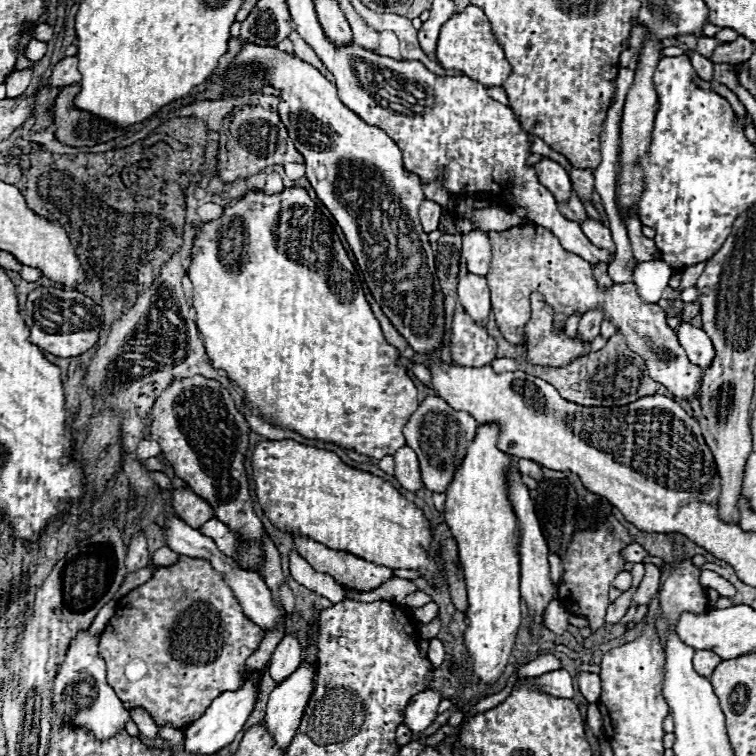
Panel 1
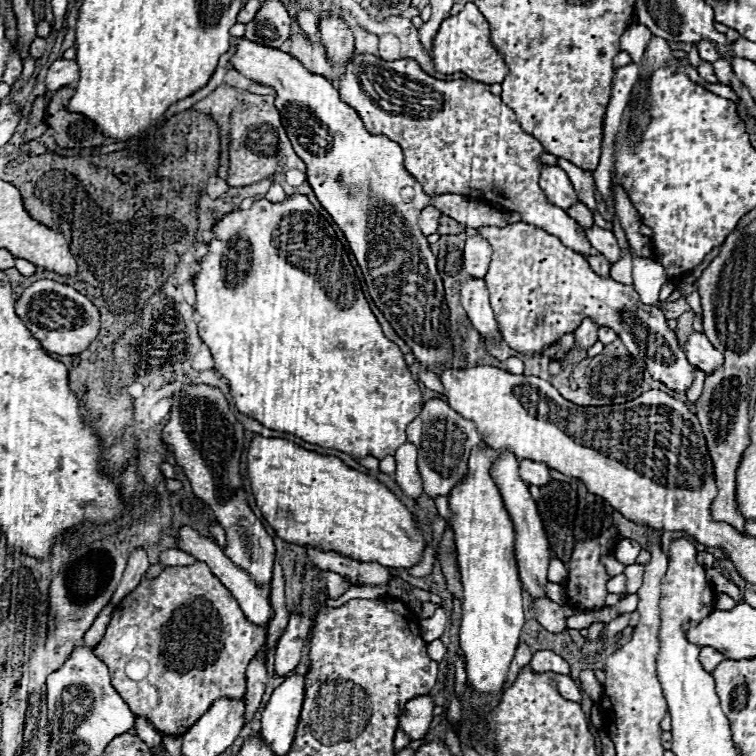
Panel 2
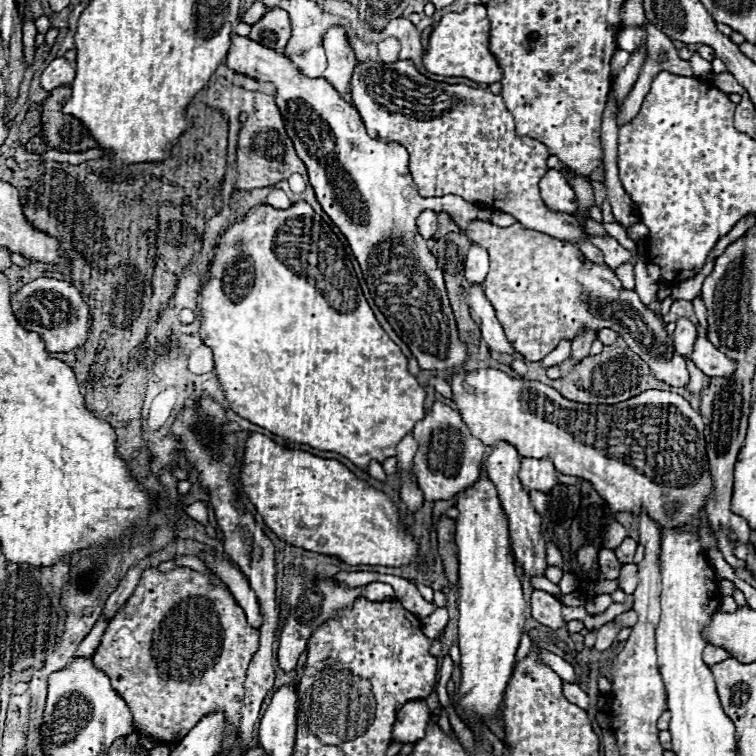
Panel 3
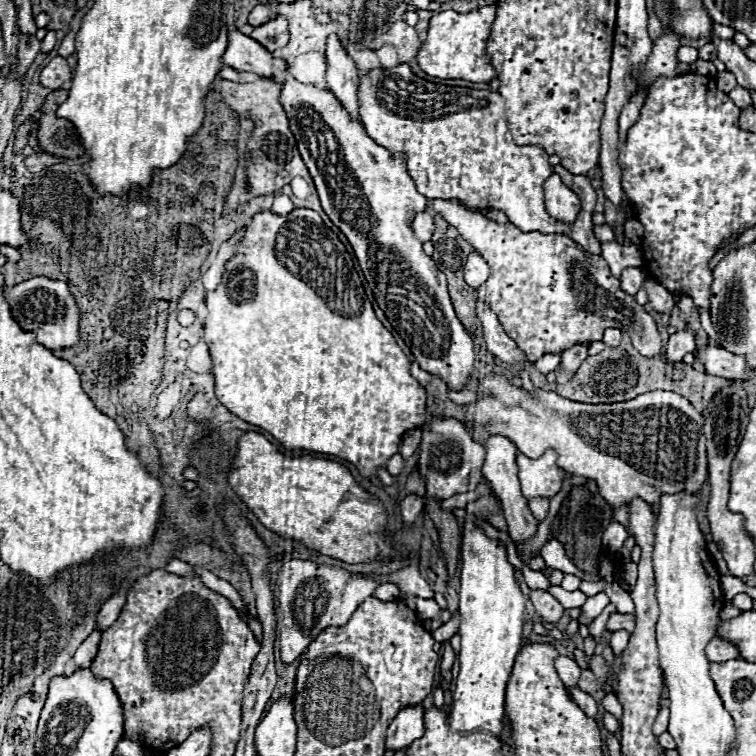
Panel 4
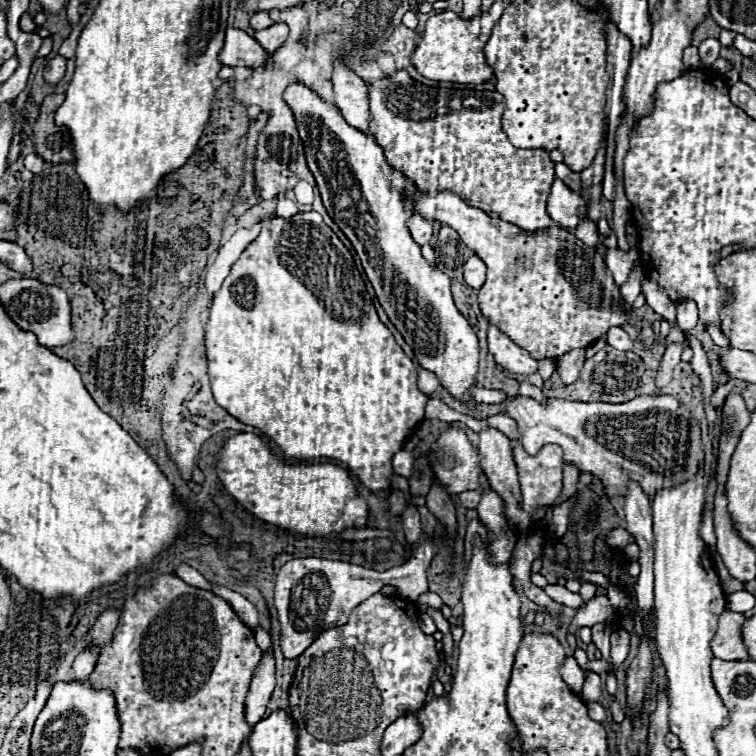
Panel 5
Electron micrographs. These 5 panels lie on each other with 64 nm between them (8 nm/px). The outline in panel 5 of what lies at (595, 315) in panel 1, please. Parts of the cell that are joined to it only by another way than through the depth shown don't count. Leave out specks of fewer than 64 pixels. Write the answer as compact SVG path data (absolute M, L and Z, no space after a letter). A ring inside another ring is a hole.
M582 348L572 350L572 352L564 354L560 360L562 360L562 362L560 362L558 372L560 372L562 384L564 384L564 386L574 384L574 382L578 380L578 376L580 376L580 370L582 370L584 360L586 360L586 358L584 358L584 350L582 350Z

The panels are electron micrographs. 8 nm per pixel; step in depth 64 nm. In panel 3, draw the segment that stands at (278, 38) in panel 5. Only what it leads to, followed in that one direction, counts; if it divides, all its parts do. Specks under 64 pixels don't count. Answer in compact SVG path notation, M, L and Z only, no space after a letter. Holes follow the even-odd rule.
M268 10L266 16L252 24L250 40L258 40L262 46L272 50L282 50L290 40L290 18L284 10Z

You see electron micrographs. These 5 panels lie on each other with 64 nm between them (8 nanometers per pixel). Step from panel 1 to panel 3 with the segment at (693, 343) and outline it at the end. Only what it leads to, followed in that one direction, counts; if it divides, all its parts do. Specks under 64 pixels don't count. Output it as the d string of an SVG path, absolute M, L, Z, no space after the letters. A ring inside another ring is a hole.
M700 338L696 340L694 344L694 352L690 354L690 358L694 360L694 364L706 374L706 376L712 376L712 378L718 378L718 376L730 376L736 372L738 368L738 362L728 358L724 352L720 352L718 348L714 348L708 340Z

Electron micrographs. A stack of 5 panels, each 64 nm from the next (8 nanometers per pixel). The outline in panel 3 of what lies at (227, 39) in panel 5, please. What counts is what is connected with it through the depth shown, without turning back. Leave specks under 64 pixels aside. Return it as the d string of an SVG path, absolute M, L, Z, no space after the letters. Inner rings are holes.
M234 34L226 66L250 78L276 84L276 104L284 116L286 132L308 168L318 202L348 238L376 306L408 344L420 368L446 372L464 366L470 358L468 344L460 340L444 286L444 274L436 266L436 258L428 252L426 240L418 236L416 218L424 210L448 212L460 228L466 228L472 220L488 222L490 210L474 206L460 196L420 196L410 170L406 170L406 148L370 138L360 114L344 102L324 78L312 80L302 76L290 58L246 36Z

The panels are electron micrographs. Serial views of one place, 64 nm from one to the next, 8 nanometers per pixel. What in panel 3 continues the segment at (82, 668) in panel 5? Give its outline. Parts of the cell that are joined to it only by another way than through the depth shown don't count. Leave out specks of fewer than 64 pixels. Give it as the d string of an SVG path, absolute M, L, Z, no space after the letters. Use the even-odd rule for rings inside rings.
M100 618L98 624L94 624L92 632L86 636L86 640L82 640L82 644L78 646L76 656L80 656L80 658L92 658L94 652L96 652L96 648L98 648L98 644L100 644L100 638L102 638L106 626L108 626L108 622L104 618Z

